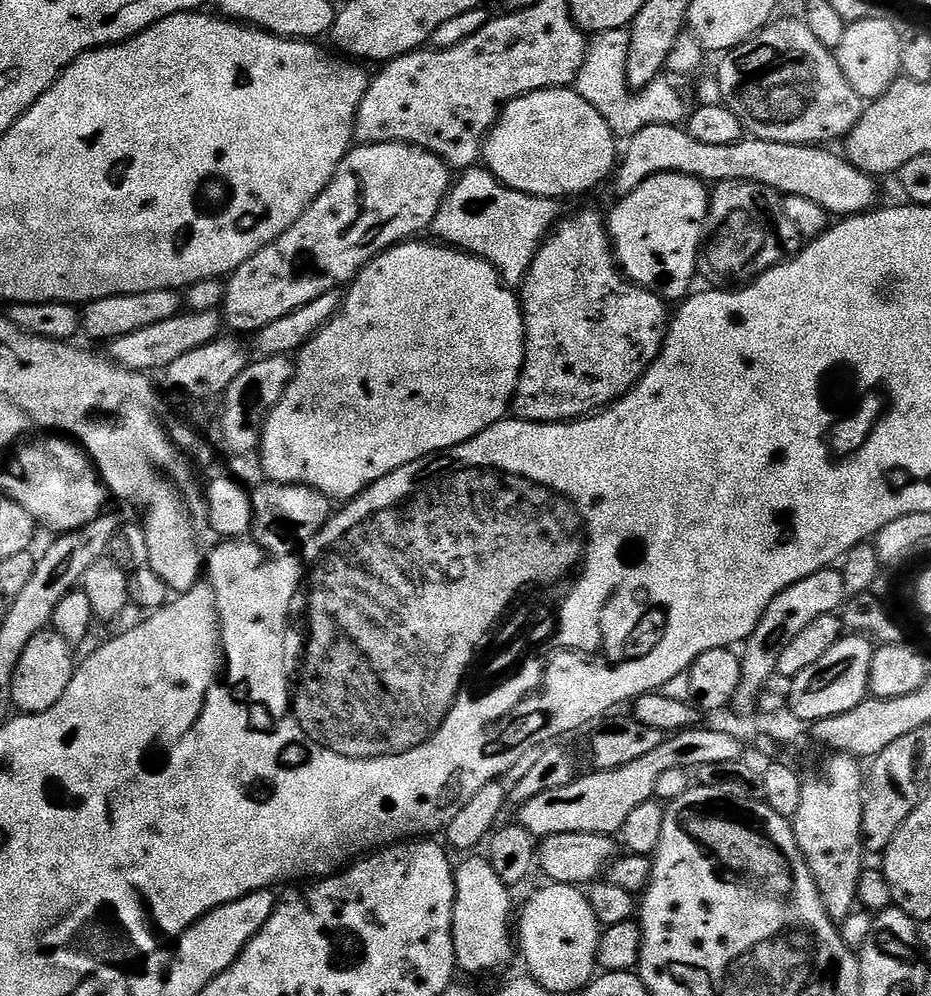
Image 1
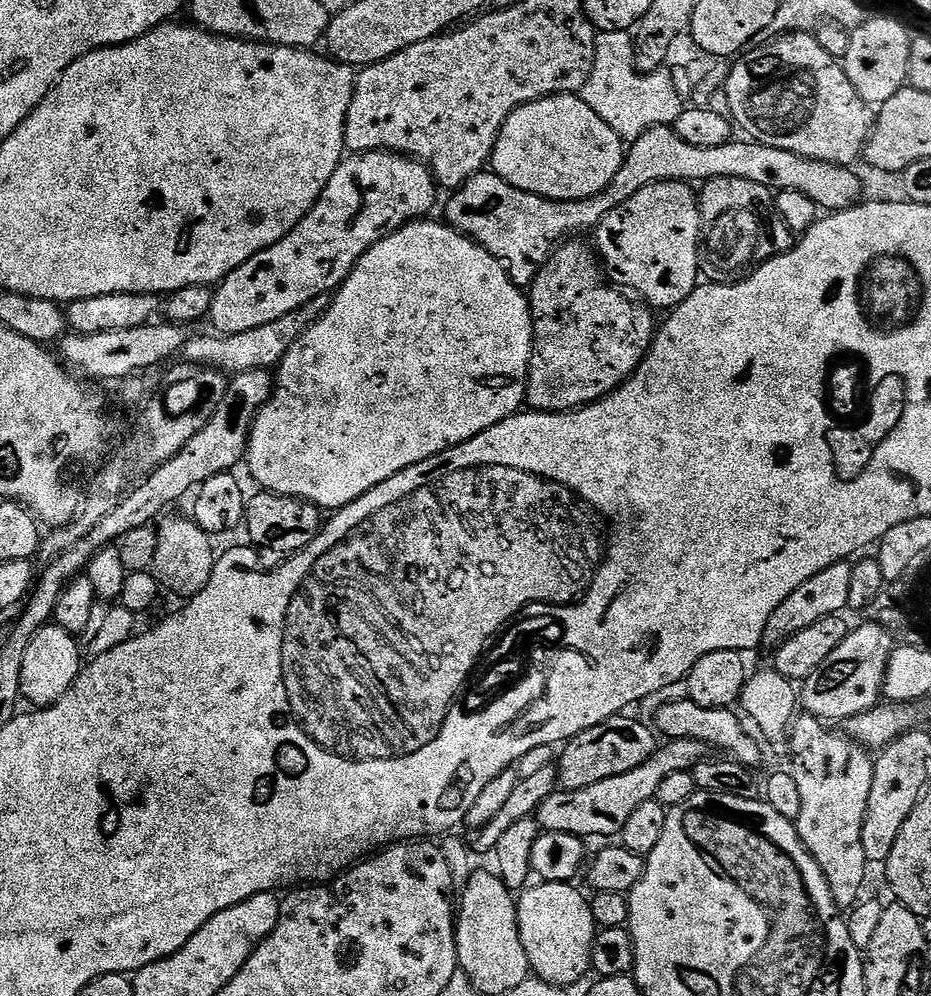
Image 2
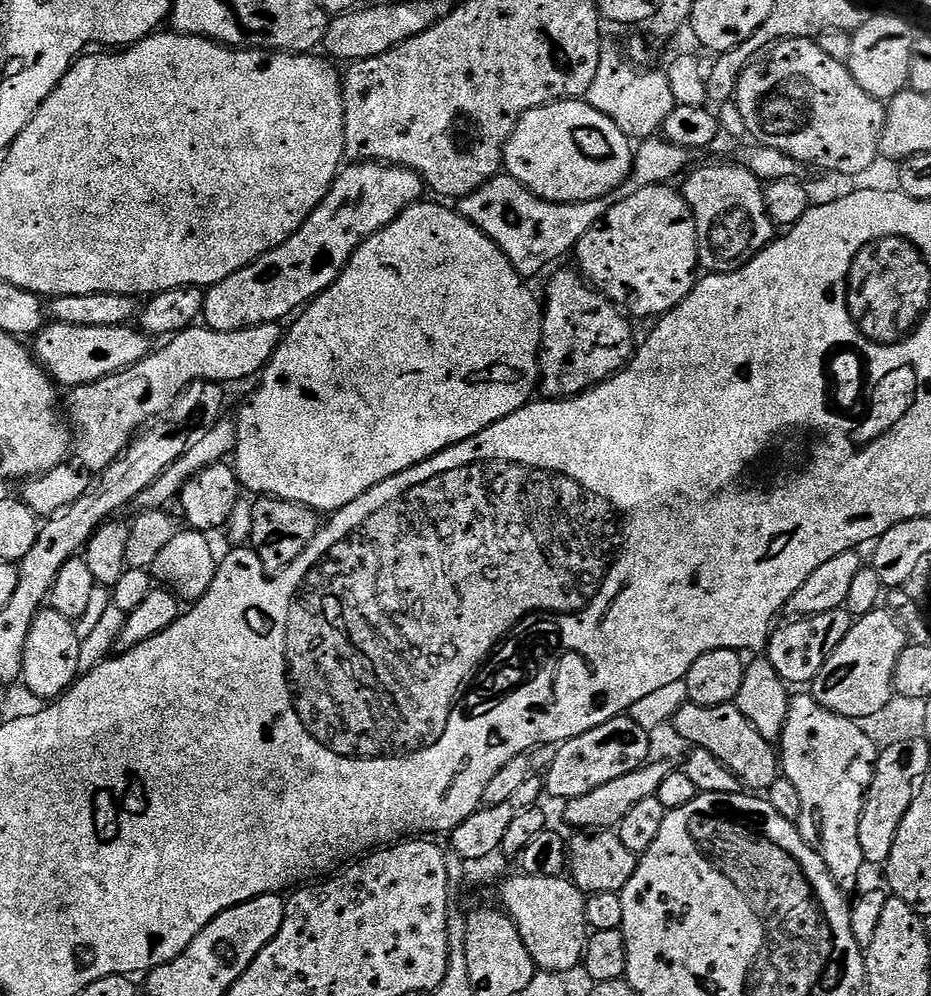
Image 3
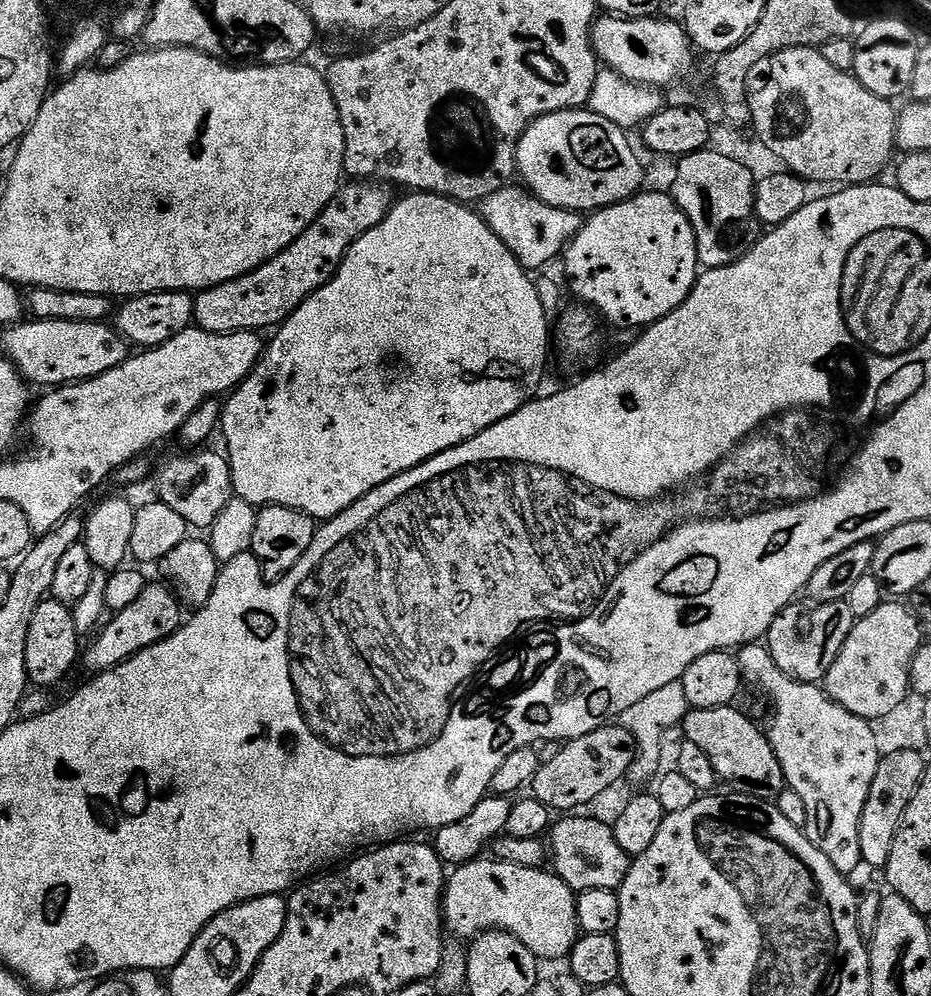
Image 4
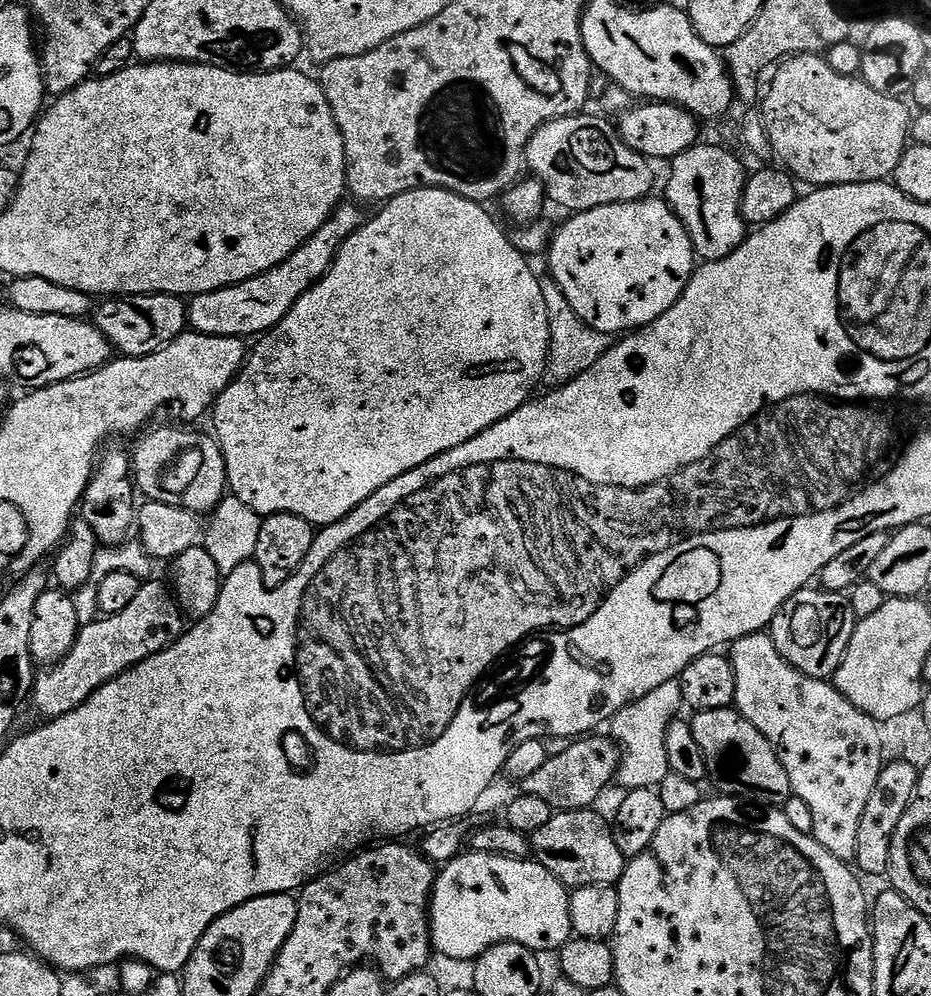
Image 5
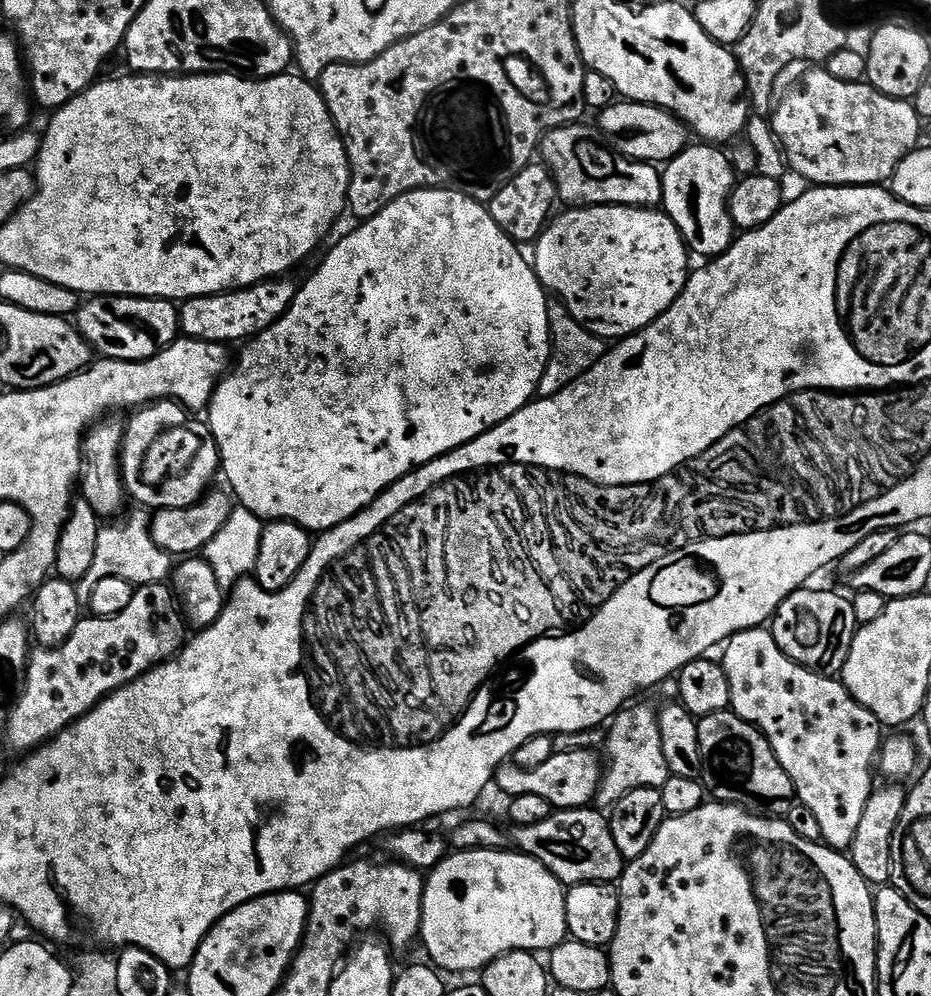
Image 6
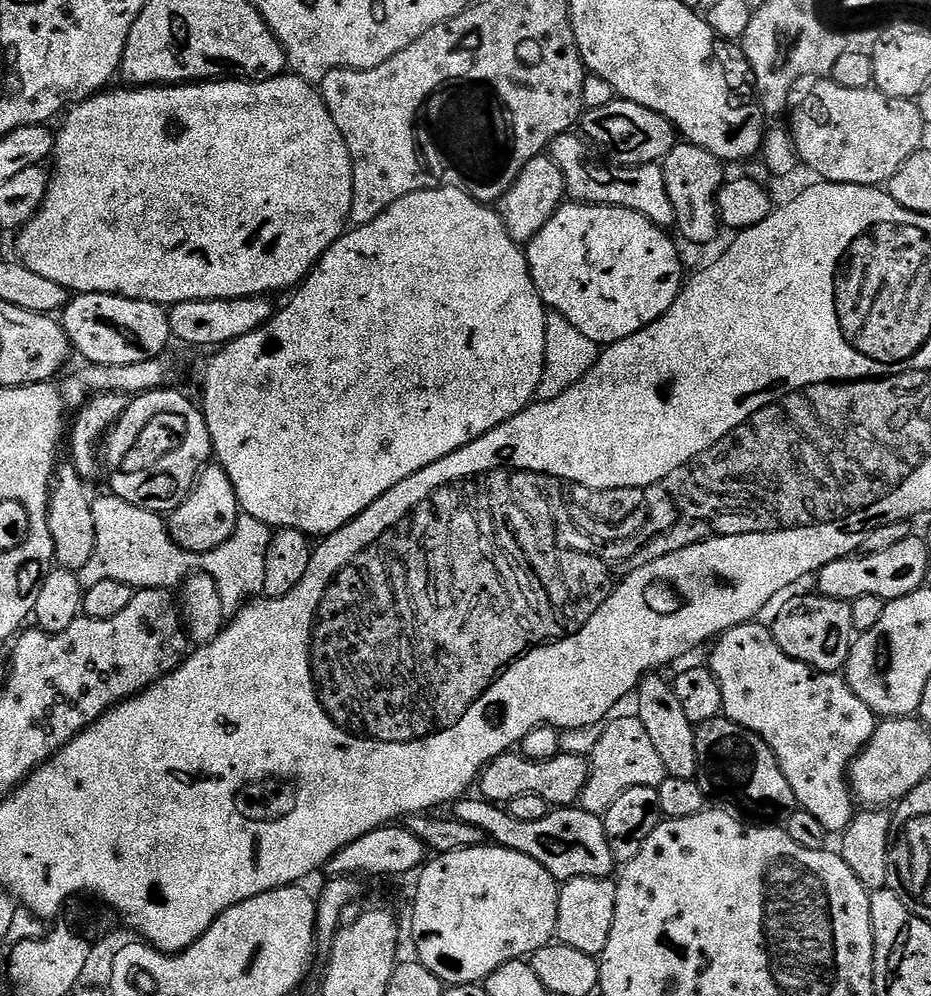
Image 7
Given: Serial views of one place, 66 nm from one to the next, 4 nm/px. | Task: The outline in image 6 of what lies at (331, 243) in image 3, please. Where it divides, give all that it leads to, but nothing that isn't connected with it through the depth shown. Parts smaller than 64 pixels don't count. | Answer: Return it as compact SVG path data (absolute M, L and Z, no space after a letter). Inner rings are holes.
M288 278L264 280L249 288L237 288L234 292L185 300L179 305L180 331L189 340L205 340L225 346L232 346L235 340L247 342L288 312L297 289L297 285L290 281Z

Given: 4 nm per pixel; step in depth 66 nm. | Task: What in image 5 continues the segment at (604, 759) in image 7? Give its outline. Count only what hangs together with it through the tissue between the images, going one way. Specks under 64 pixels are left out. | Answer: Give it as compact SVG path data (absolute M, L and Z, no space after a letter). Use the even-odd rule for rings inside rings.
M674 679L670 682L662 682L658 690L650 690L650 694L630 702L612 717L610 736L620 745L621 751L620 769L616 772L616 780L621 784L621 789L630 792L643 788L659 789L662 778L666 778L669 774L667 728L681 715L680 708L684 707L682 686L679 679Z

